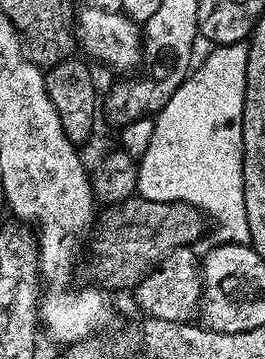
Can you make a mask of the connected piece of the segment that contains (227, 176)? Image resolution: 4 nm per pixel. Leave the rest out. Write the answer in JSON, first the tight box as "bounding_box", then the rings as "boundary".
{"bounding_box":[137,43,249,247],"boundary":[[[223,43],[209,48],[206,60],[195,66],[186,79],[172,93],[172,97],[153,116],[154,128],[150,140],[142,151],[138,164],[137,194],[148,201],[172,201],[187,203],[202,210],[203,216],[218,222],[210,247],[223,247],[225,243],[249,244],[248,213],[244,210],[244,137],[242,114],[244,113],[244,89],[248,73],[246,43]]]}

